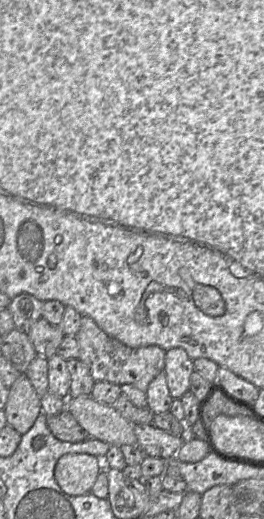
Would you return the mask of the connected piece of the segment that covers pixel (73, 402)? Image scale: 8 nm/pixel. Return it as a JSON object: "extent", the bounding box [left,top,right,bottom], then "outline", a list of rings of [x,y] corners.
{"extent":[66,396,136,446],"outline":[[[69,396],[66,409],[93,439],[110,446],[136,445],[134,423],[124,418],[113,405],[96,401],[92,396]]]}

